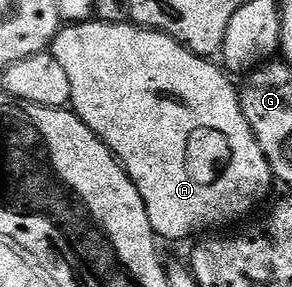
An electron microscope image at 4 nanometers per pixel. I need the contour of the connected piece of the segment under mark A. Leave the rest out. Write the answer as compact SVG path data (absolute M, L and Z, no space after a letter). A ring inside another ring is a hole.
M96 18L83 21L82 24L65 24L52 42L51 51L55 62L63 66L68 81L71 82L71 108L90 130L113 151L121 161L121 166L131 178L133 185L139 190L139 198L143 198L143 206L147 206L147 218L151 218L154 233L162 241L185 240L188 236L200 237L202 234L221 230L224 224L233 224L241 220L265 195L269 187L275 184L275 177L269 159L263 154L251 126L241 109L241 98L238 89L228 75L218 65L213 65L206 57L197 56L187 50L175 38L150 28L138 28L132 22L108 24Z

